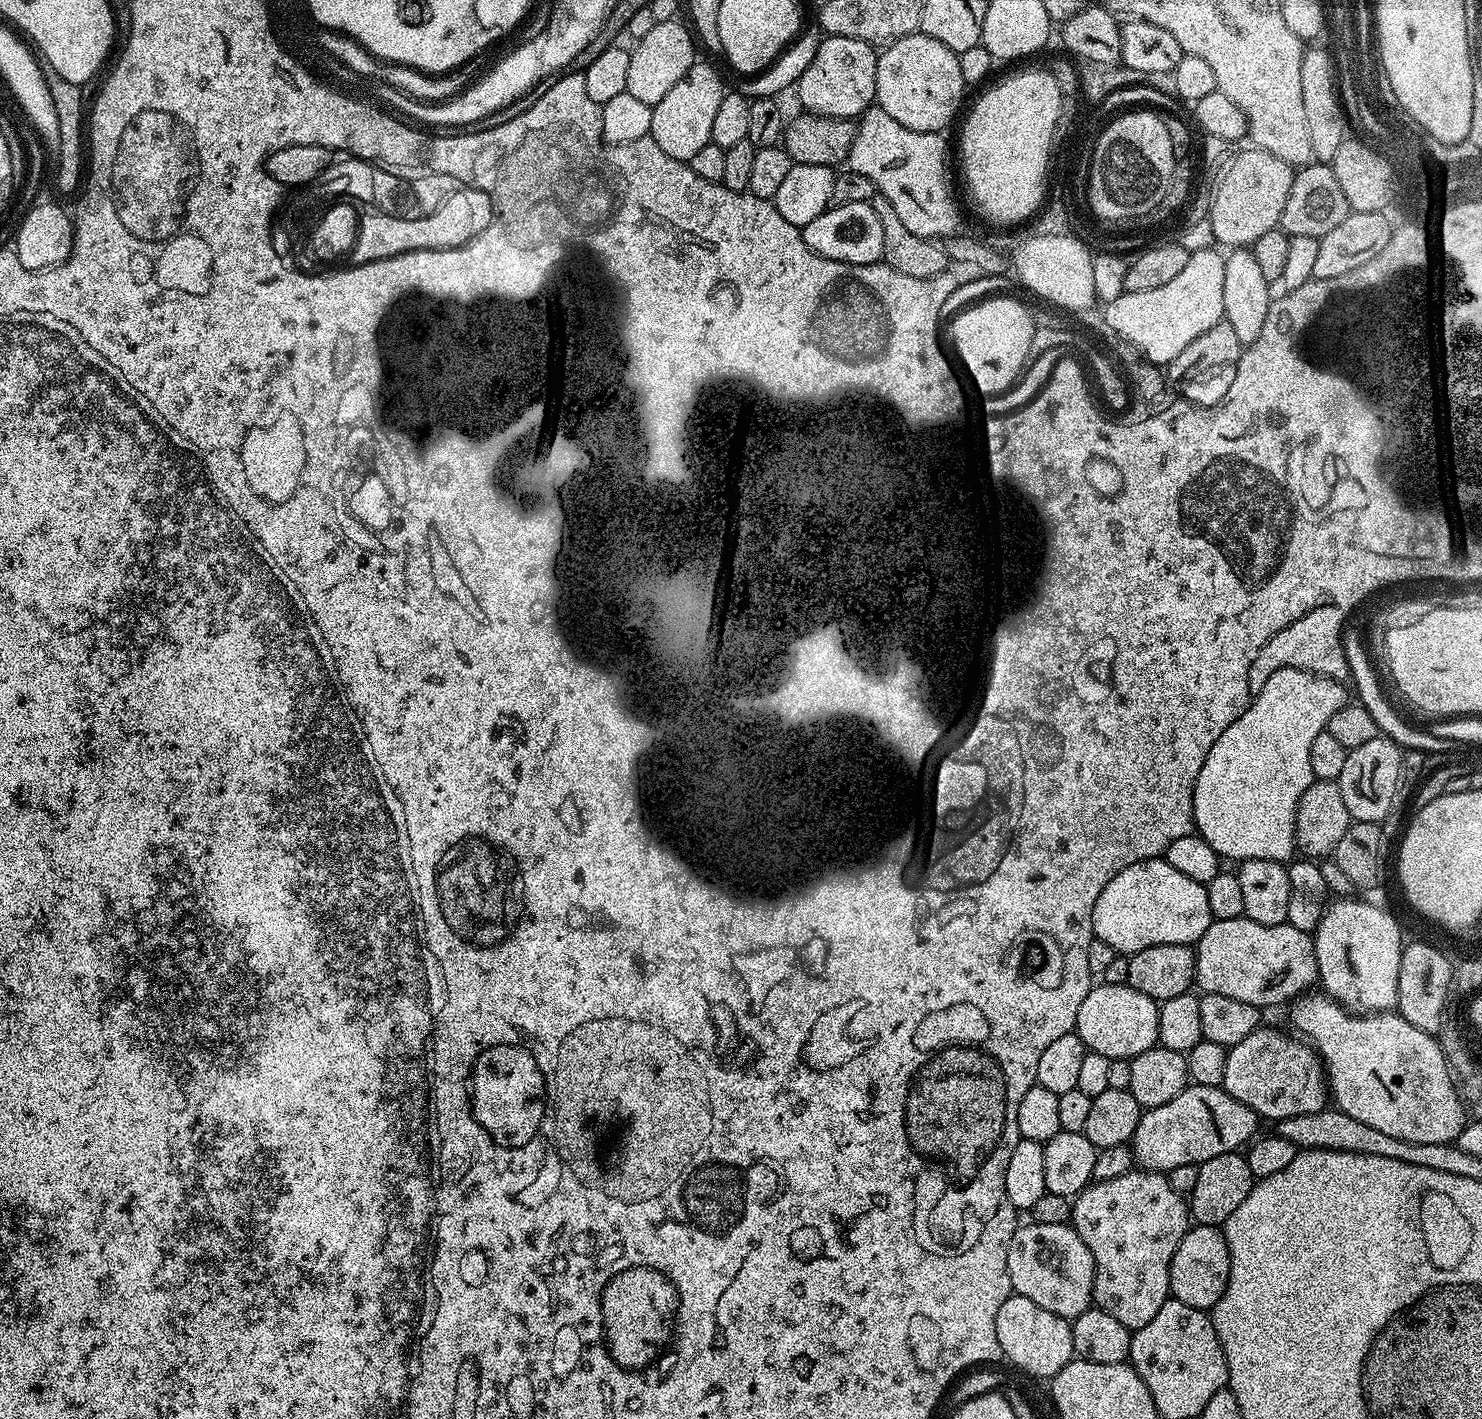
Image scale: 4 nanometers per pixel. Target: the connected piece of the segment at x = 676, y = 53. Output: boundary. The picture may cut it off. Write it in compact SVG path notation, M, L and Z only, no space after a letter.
M673 18L656 24L654 30L646 34L646 38L635 41L630 51L630 71L626 77L626 92L634 94L634 98L651 105L662 102L664 95L684 77L686 70L690 70L690 66L696 63L697 41L689 25L679 24L678 21L679 19Z

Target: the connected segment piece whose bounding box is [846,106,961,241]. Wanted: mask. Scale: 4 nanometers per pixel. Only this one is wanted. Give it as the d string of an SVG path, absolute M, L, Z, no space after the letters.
M879 106L867 108L856 124L854 142L846 161L851 171L874 182L877 193L894 206L902 226L910 234L935 241L936 236L955 237L961 230L960 212L948 185L948 148L940 132L919 132L894 122Z

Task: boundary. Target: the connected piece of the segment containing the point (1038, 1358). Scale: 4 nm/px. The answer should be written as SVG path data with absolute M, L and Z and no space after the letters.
M1013 1294L1002 1302L996 1319L996 1333L1003 1359L1032 1376L1057 1376L1074 1359L1071 1323L1058 1314L1050 1314L1050 1310L1042 1310L1042 1306L1030 1302L1030 1298Z

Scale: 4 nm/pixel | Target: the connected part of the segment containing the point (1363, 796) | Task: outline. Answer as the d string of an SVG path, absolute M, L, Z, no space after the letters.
M1386 735L1375 736L1357 748L1348 749L1348 757L1342 765L1342 774L1338 781L1342 790L1342 799L1346 801L1346 810L1353 821L1374 822L1380 824L1392 812L1392 803L1400 786L1400 758L1402 749Z

